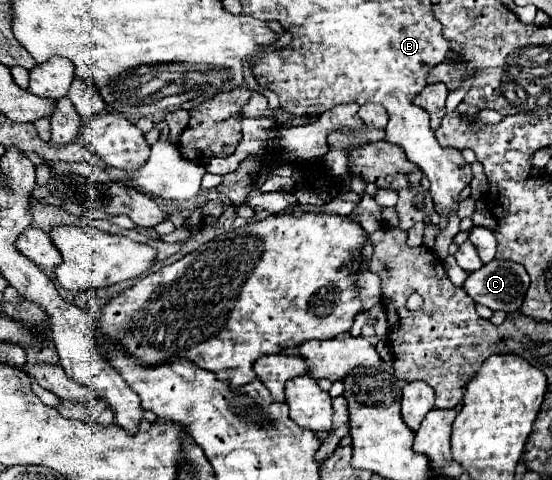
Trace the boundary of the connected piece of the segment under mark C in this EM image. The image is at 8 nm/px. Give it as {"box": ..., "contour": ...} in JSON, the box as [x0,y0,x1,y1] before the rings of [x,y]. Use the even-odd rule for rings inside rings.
{"box":[464,260,530,312],"contour":[[[492,260],[480,270],[470,272],[464,282],[464,292],[490,310],[516,312],[522,306],[530,284],[526,268],[512,260]]]}

